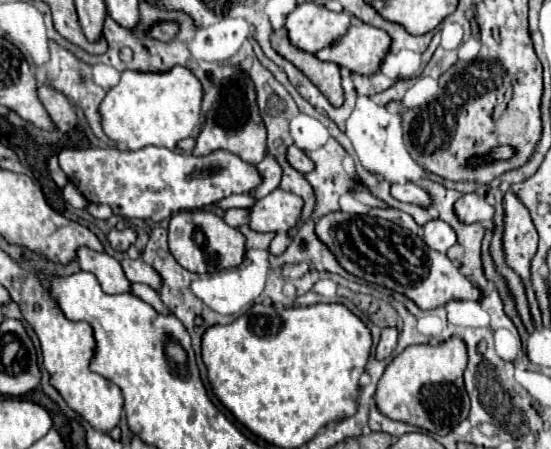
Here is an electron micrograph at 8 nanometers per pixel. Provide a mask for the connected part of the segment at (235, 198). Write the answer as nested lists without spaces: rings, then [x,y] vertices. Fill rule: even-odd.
[[[230,195],[230,197],[224,197],[224,199],[220,199],[218,203],[214,203],[216,207],[220,207],[220,209],[230,209],[230,207],[250,207],[252,203],[256,203],[256,199],[252,197],[252,195]]]

